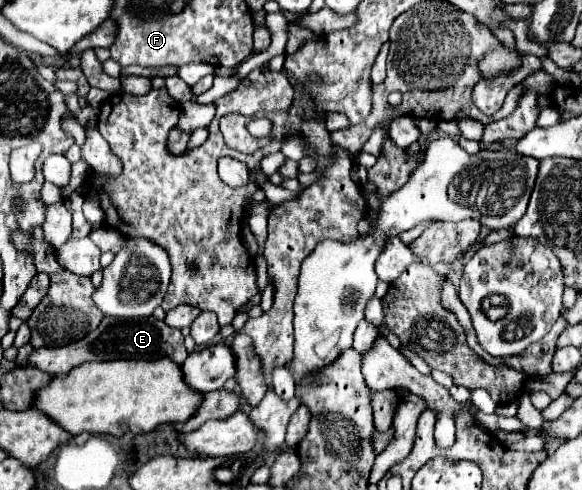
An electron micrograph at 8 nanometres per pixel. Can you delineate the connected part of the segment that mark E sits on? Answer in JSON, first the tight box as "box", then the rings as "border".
{"box":[27,316,187,376],"border":[[[107,316],[97,326],[97,330],[93,330],[85,338],[59,348],[33,350],[27,362],[47,374],[59,376],[59,374],[67,374],[67,370],[83,362],[93,362],[93,360],[159,360],[159,358],[169,358],[179,364],[187,358],[187,350],[183,346],[183,334],[179,330],[171,330],[171,326],[167,326],[163,320],[155,320],[153,316],[131,318],[131,320]]]}

